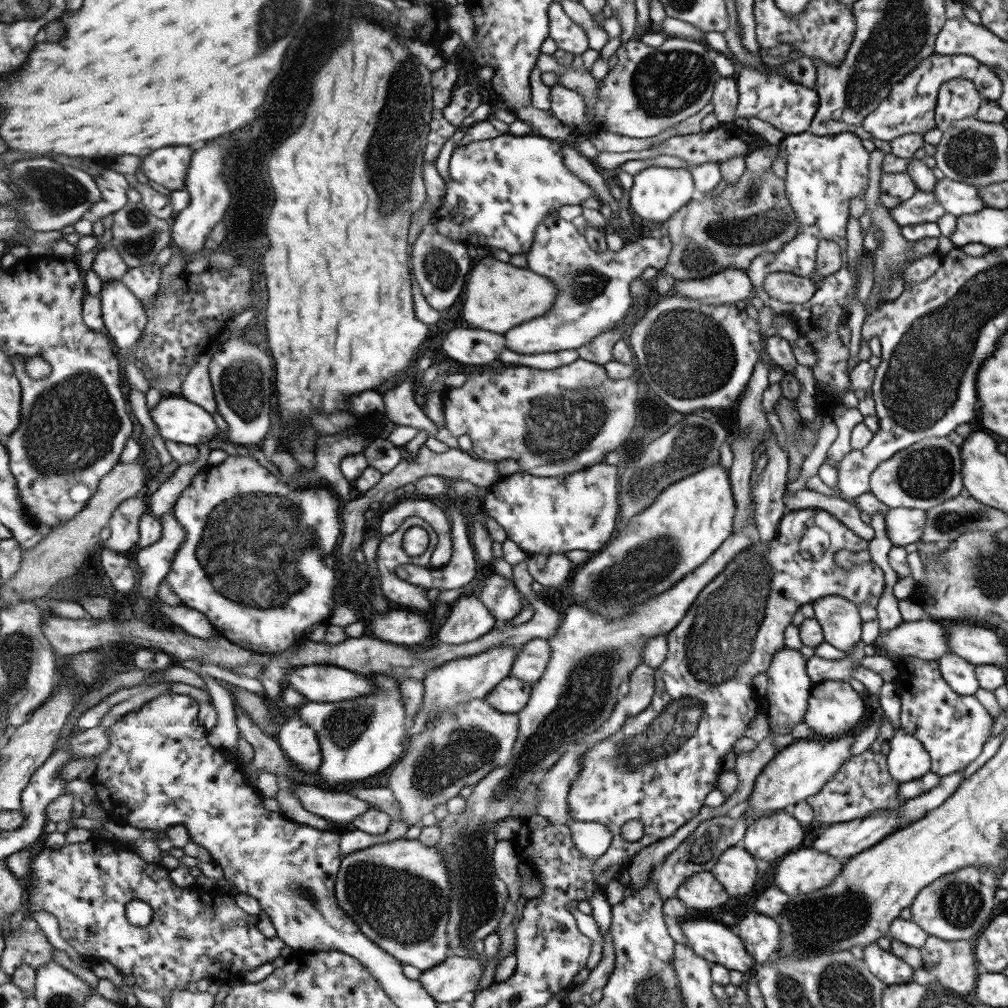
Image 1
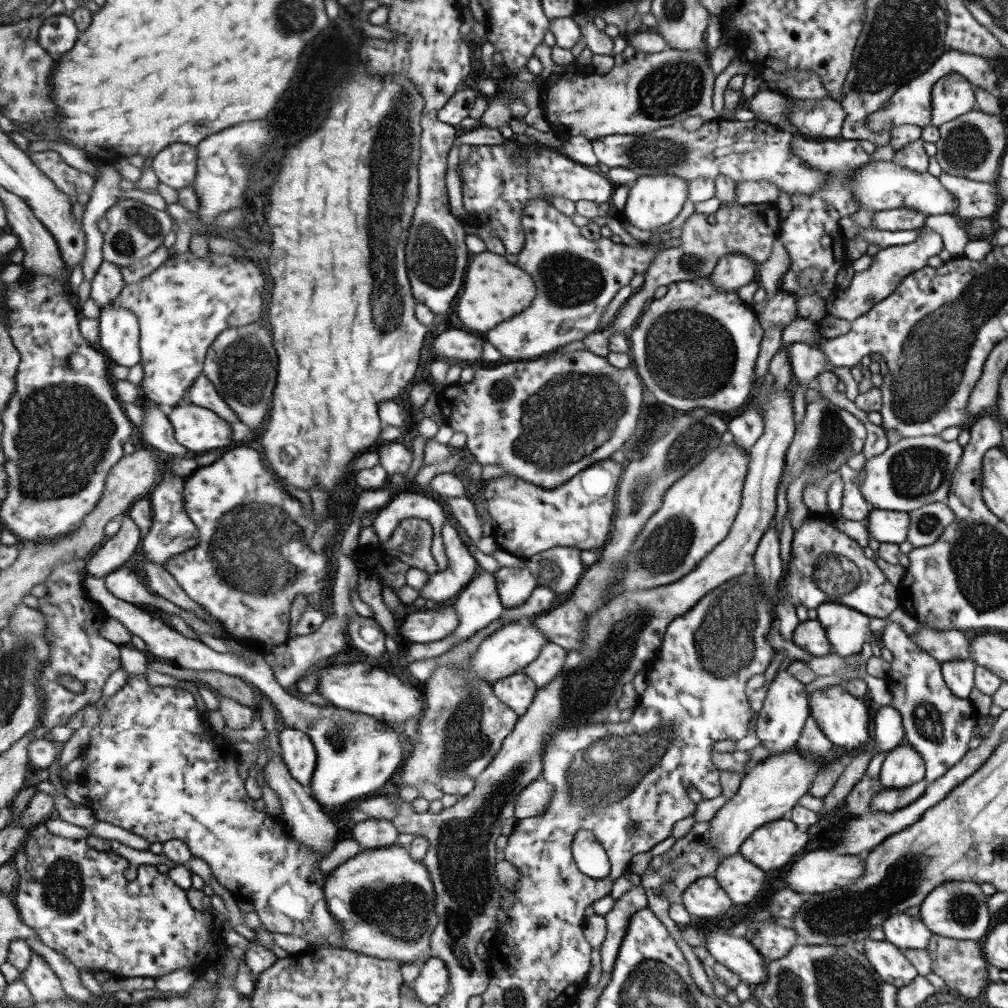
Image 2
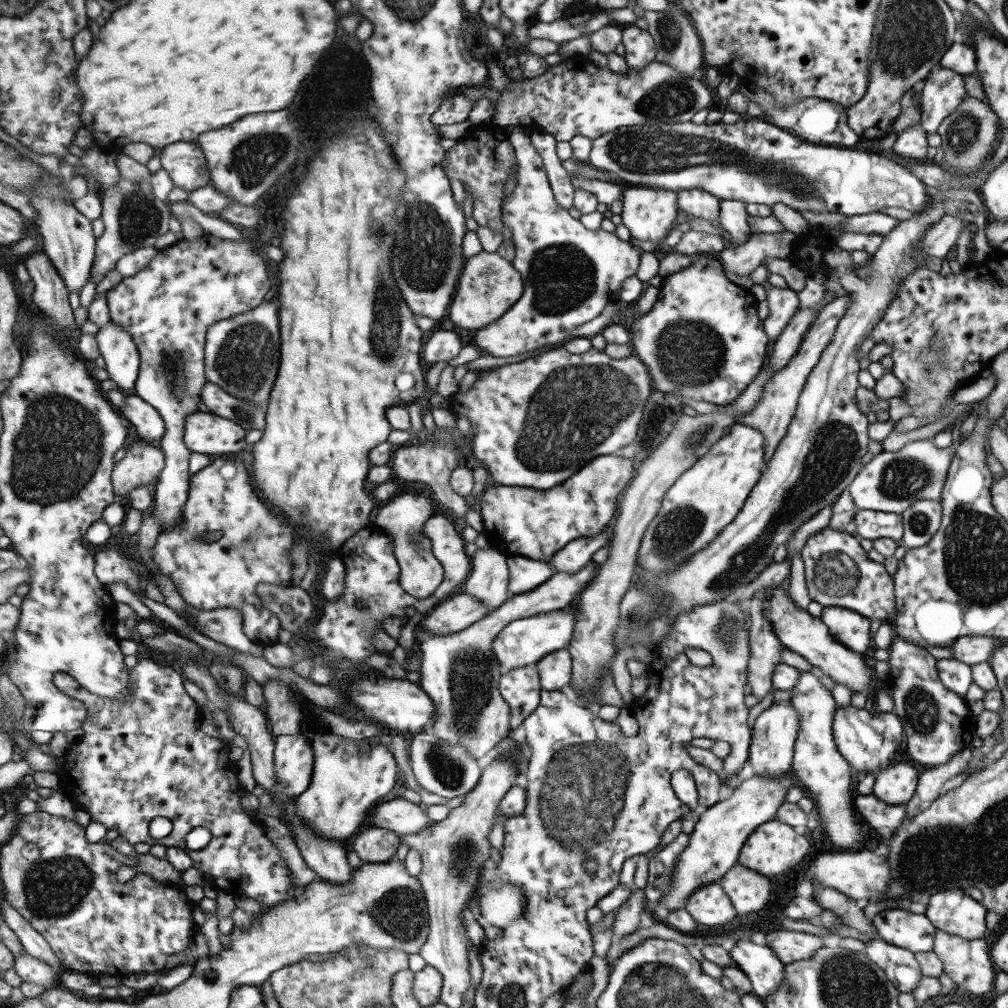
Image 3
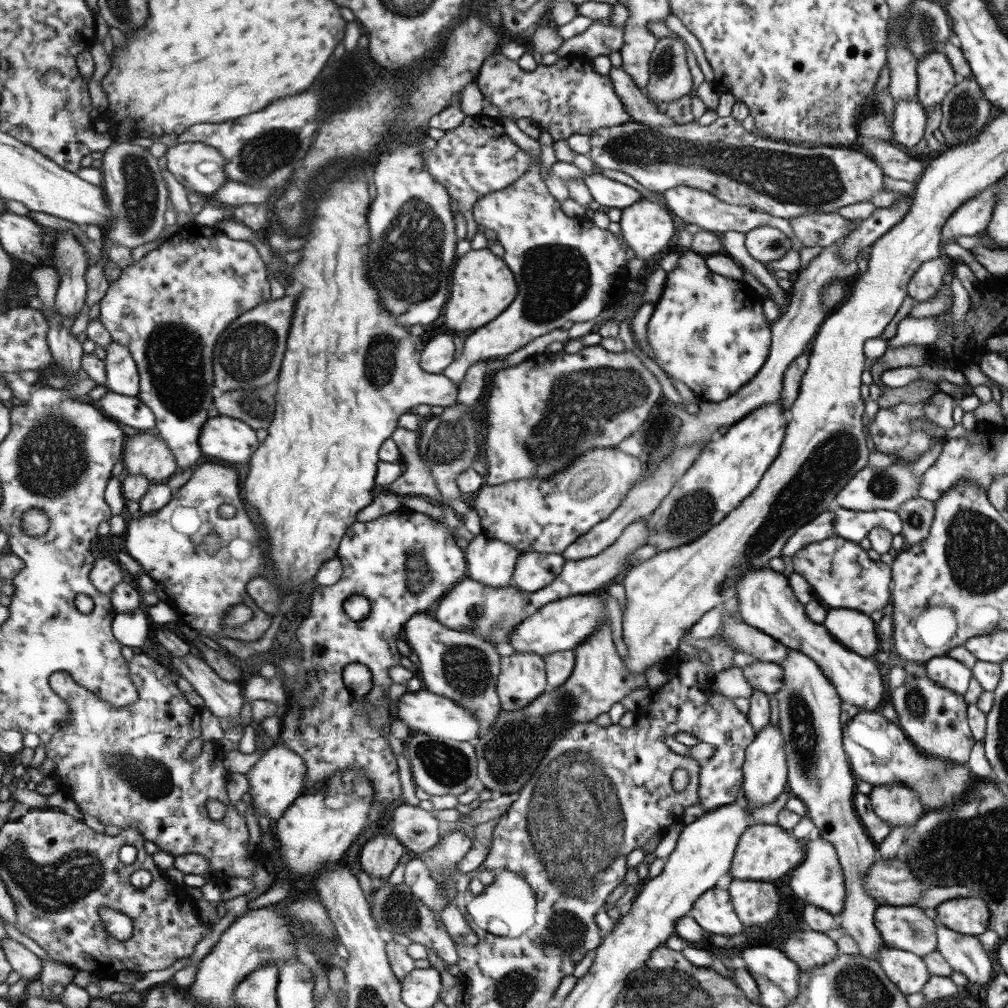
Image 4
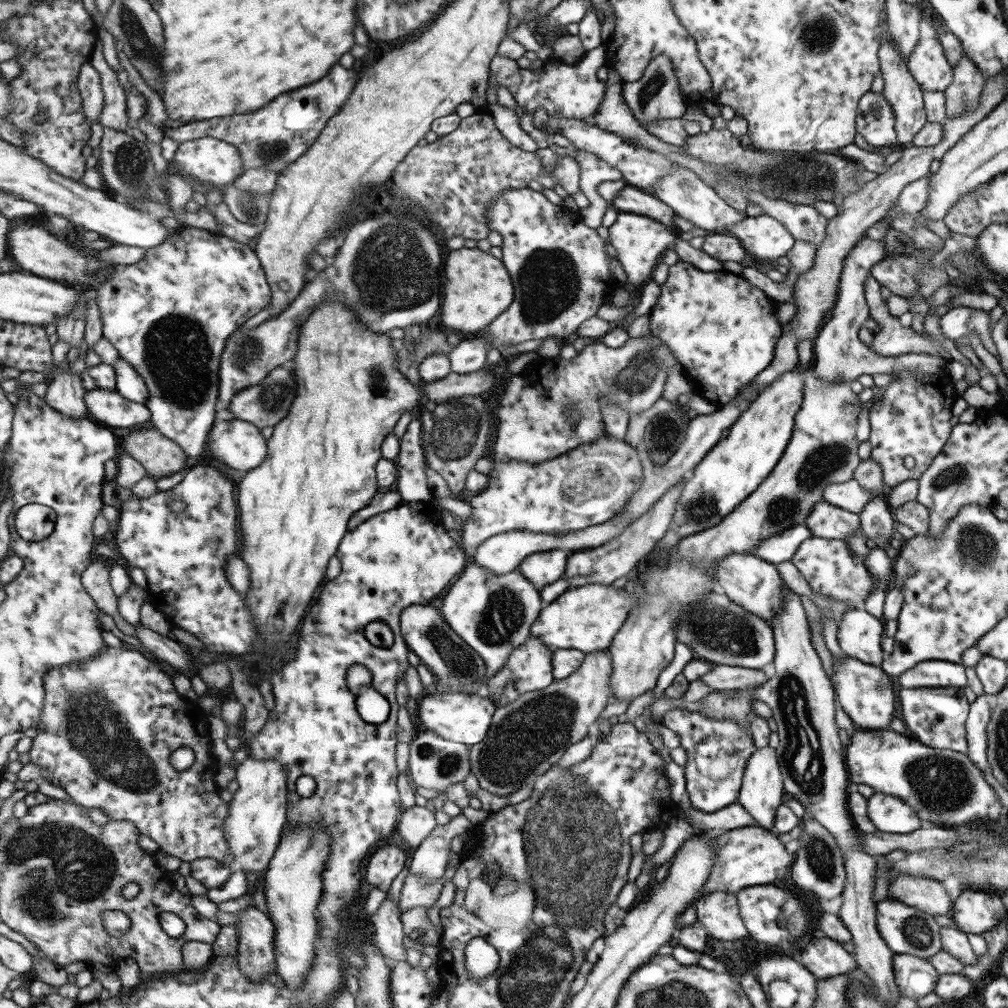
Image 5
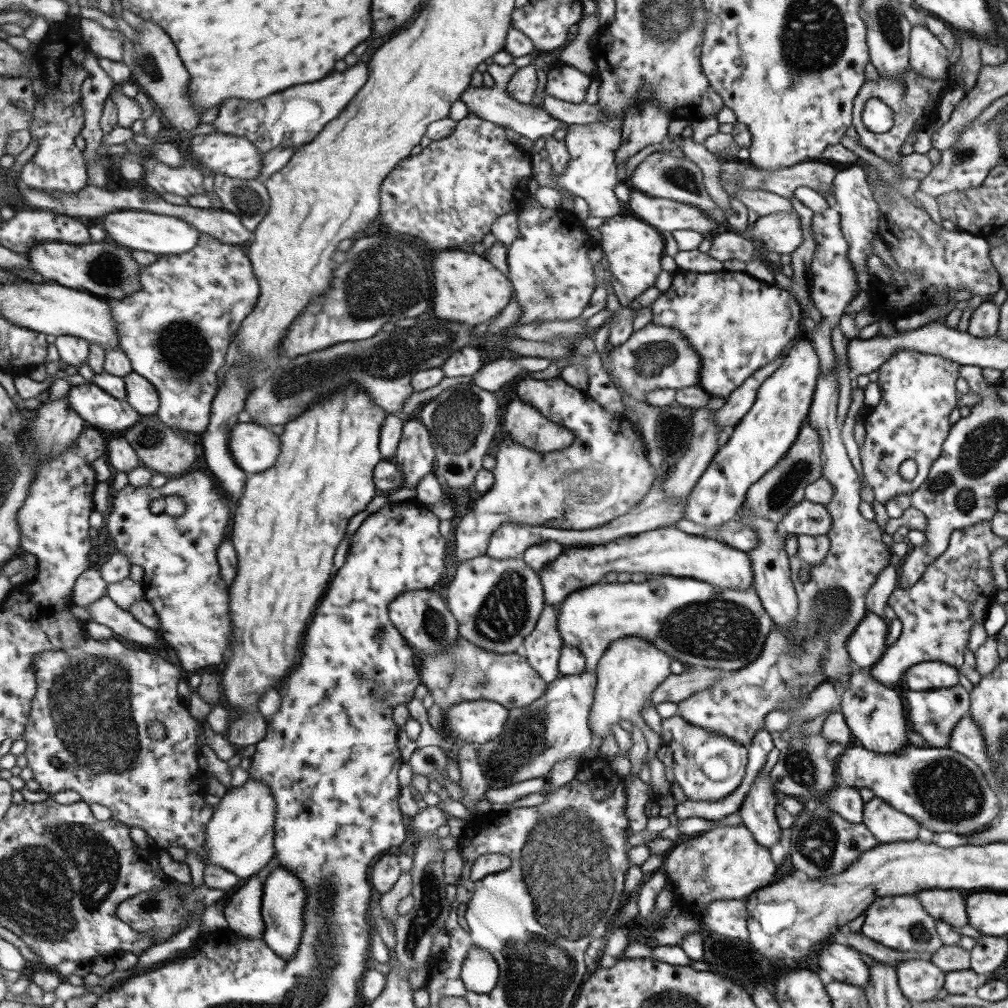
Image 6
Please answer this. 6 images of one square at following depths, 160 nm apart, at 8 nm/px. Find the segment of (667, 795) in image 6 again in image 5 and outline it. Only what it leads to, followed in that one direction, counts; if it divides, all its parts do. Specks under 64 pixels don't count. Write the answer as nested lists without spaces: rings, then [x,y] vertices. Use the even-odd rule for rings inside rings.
[[[808,368],[803,374],[803,396],[801,404],[799,405],[799,410],[794,414],[794,424],[793,424],[793,431],[791,432],[791,438],[789,438],[788,443],[785,445],[784,451],[781,453],[777,464],[771,469],[771,472],[768,472],[768,475],[761,481],[761,484],[753,491],[749,496],[746,496],[727,516],[724,516],[723,519],[719,521],[719,524],[713,525],[711,528],[706,528],[701,532],[696,532],[693,535],[686,536],[685,538],[680,538],[677,543],[674,544],[672,549],[670,550],[670,559],[668,563],[664,566],[665,568],[661,568],[661,565],[641,565],[638,569],[633,573],[632,577],[634,577],[638,581],[638,585],[635,587],[637,589],[642,590],[644,592],[644,599],[640,605],[633,607],[629,612],[627,618],[624,620],[623,624],[620,626],[620,630],[613,635],[609,645],[609,652],[610,657],[612,658],[613,664],[613,671],[610,675],[610,689],[612,690],[612,696],[610,696],[610,703],[612,703],[615,699],[623,699],[623,700],[633,700],[636,696],[643,695],[647,692],[647,690],[651,690],[655,686],[655,681],[657,680],[657,676],[659,676],[659,672],[671,662],[673,658],[673,644],[675,644],[675,631],[676,626],[678,625],[678,616],[682,611],[682,608],[686,606],[686,604],[692,604],[696,600],[700,600],[706,592],[713,591],[712,584],[714,581],[711,580],[711,567],[716,566],[718,562],[722,558],[729,556],[730,554],[735,554],[738,552],[739,554],[751,554],[752,550],[756,548],[756,546],[766,538],[781,532],[782,530],[791,528],[795,525],[803,524],[804,520],[807,518],[807,515],[810,513],[812,506],[815,503],[822,500],[822,492],[823,489],[828,484],[833,484],[834,482],[845,482],[852,478],[853,471],[855,467],[860,463],[859,457],[857,457],[857,445],[858,441],[855,440],[855,422],[857,420],[857,416],[859,416],[859,411],[861,410],[863,404],[859,402],[857,399],[857,393],[852,390],[850,387],[849,382],[847,381],[822,381],[815,376],[815,373]]]

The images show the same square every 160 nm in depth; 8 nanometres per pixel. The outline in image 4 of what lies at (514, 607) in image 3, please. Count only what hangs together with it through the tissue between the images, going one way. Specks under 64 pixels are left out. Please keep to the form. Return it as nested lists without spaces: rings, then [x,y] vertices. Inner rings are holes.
[[[644,520],[633,521],[623,529],[619,538],[616,538],[616,542],[610,544],[609,548],[606,548],[601,554],[579,560],[569,560],[565,564],[563,572],[549,586],[530,593],[529,608],[536,612],[546,604],[556,600],[561,600],[568,596],[577,596],[578,594],[587,594],[597,590],[597,588],[601,588],[601,586],[605,586],[605,584],[609,584],[609,582],[616,582],[633,566],[633,563],[629,561],[629,556],[636,548],[646,544],[645,537],[647,533],[648,530]],[[433,611],[413,615],[404,626],[403,639],[419,656],[418,676],[423,688],[470,708],[479,719],[480,737],[496,726],[503,711],[500,693],[497,692],[503,657],[496,644],[479,633],[447,628],[433,615]]]

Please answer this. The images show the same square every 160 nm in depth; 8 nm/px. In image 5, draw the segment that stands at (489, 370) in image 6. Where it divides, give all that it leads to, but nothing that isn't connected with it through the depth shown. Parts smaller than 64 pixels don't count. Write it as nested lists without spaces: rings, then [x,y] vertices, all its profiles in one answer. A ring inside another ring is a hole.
[[[327,299],[325,304],[319,304],[317,312],[313,312],[313,316],[309,316],[305,328],[301,331],[299,342],[299,350],[297,356],[291,363],[295,364],[295,376],[297,376],[297,384],[299,384],[299,394],[295,398],[295,404],[291,405],[289,414],[285,420],[281,420],[275,426],[274,433],[268,439],[269,452],[265,457],[264,463],[260,467],[254,468],[252,471],[247,472],[245,480],[239,486],[239,502],[241,502],[241,530],[243,535],[243,550],[240,549],[240,556],[247,562],[249,570],[251,570],[251,578],[255,580],[251,590],[248,592],[247,600],[243,598],[243,602],[249,604],[249,608],[253,608],[253,614],[257,616],[257,624],[261,628],[263,638],[269,642],[269,645],[281,644],[283,640],[289,640],[289,636],[297,630],[299,622],[303,620],[303,616],[307,614],[307,606],[311,606],[311,602],[315,600],[317,590],[321,588],[321,584],[325,582],[325,572],[328,572],[329,562],[332,562],[333,556],[337,554],[344,536],[348,534],[349,521],[351,517],[358,511],[367,508],[373,497],[381,490],[378,484],[378,474],[376,473],[376,466],[383,458],[382,444],[387,439],[401,422],[402,416],[413,410],[415,406],[419,405],[421,398],[427,396],[428,400],[432,400],[436,404],[446,402],[450,398],[459,398],[460,396],[477,396],[491,390],[493,384],[497,382],[495,372],[489,372],[489,368],[481,369],[480,371],[471,374],[459,374],[451,371],[445,378],[441,380],[434,380],[428,383],[427,381],[420,380],[420,386],[415,386],[409,378],[405,377],[405,373],[400,369],[397,364],[397,350],[395,350],[394,340],[387,337],[386,334],[376,333],[369,330],[362,322],[357,320],[357,314],[349,307],[345,306],[339,300]]]

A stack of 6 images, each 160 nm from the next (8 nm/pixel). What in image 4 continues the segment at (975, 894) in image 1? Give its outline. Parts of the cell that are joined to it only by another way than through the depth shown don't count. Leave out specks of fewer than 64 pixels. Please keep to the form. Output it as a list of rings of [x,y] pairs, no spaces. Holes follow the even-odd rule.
[[[972,896],[953,898],[935,906],[936,923],[964,935],[981,934],[988,928],[987,904]]]

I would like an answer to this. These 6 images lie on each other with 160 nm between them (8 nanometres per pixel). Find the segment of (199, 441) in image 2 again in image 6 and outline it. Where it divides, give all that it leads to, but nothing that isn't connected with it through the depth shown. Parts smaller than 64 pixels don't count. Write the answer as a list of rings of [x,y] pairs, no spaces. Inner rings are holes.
[[[237,424],[230,436],[233,458],[248,474],[267,471],[280,458],[280,436],[261,424]]]

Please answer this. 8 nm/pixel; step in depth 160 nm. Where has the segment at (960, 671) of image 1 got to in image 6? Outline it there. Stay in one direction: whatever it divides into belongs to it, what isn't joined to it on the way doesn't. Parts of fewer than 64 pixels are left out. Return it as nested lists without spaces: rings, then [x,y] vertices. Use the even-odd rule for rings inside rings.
[[[925,661],[904,671],[908,691],[929,691],[951,688],[958,684],[958,669],[940,661]]]

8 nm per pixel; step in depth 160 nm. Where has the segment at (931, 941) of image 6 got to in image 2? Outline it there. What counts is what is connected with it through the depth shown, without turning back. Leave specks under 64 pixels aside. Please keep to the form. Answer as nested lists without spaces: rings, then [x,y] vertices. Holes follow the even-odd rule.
[[[905,913],[887,917],[880,924],[884,940],[897,948],[925,949],[932,932],[919,921]]]

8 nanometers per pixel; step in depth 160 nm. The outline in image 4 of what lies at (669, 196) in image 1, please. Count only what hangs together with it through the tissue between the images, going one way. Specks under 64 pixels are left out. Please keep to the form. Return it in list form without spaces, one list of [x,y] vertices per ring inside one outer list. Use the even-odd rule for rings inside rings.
[[[643,198],[620,211],[618,224],[623,240],[637,258],[649,260],[669,246],[669,238],[675,240],[675,228],[665,206]]]

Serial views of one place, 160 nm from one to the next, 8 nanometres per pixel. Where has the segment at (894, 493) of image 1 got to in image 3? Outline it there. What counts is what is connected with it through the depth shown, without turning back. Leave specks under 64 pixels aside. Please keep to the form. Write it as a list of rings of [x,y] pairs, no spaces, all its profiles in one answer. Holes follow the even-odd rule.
[[[953,424],[949,432],[951,444],[945,448],[936,448],[932,440],[909,441],[896,452],[881,450],[861,467],[846,490],[859,511],[903,512],[916,500],[940,499],[940,492],[946,479],[950,460],[954,455],[957,437],[961,425]]]

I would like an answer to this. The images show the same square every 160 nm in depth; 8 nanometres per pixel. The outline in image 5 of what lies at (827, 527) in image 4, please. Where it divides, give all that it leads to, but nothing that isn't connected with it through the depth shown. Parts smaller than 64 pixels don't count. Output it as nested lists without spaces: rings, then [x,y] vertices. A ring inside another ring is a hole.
[[[805,524],[795,525],[762,540],[751,554],[765,562],[776,565],[790,560],[797,547],[812,534]]]

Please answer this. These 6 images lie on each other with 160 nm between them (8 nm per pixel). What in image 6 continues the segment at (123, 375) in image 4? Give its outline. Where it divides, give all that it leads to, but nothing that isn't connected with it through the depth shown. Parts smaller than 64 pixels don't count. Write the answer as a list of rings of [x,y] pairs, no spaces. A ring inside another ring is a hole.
[[[130,372],[124,376],[127,400],[143,418],[156,418],[160,407],[160,392],[148,378],[141,373]]]

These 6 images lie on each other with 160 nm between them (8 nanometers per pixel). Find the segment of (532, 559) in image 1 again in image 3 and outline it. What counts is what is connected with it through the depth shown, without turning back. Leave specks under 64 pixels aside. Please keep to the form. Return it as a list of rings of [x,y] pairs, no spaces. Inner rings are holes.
[[[602,532],[591,538],[579,538],[572,540],[567,547],[556,552],[551,559],[547,560],[555,566],[557,573],[569,573],[575,575],[583,570],[593,560],[593,554],[609,544],[609,532]]]

